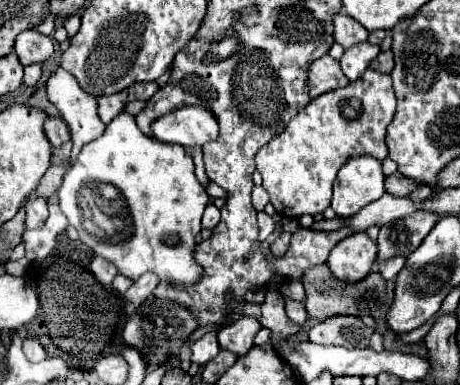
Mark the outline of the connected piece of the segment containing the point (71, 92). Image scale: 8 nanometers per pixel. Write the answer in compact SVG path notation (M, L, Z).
M59 67L47 81L47 95L69 125L75 155L85 143L103 133L105 125L97 115L97 99L83 93L71 73L65 73L65 69Z

